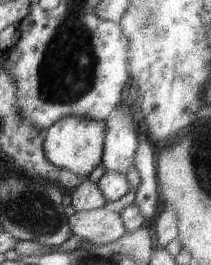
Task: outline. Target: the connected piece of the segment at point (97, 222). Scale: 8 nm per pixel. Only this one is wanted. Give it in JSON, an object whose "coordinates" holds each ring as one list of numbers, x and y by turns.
{"coordinates":[[102,208,69,212,67,221,72,235,97,246,110,244,125,233,121,218]]}

